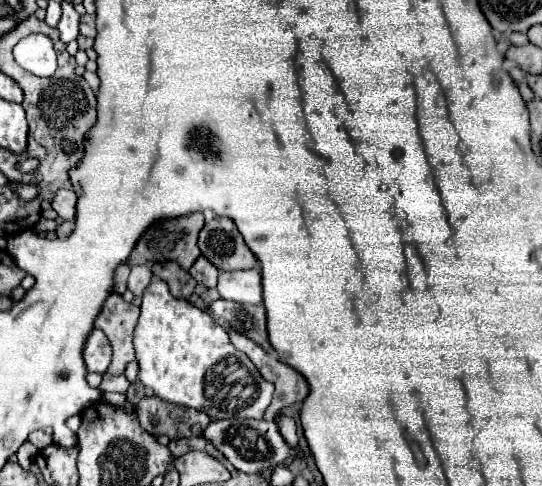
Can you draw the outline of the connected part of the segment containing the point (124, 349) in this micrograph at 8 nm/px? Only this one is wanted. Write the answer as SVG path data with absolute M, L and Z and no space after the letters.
M110 293L108 299L102 305L100 315L94 319L94 327L102 329L114 349L112 363L108 367L108 373L118 375L124 373L126 363L134 361L134 329L138 323L140 309L132 303L126 303L122 295Z

